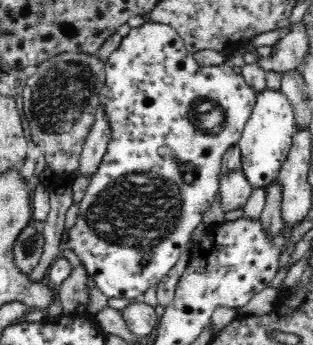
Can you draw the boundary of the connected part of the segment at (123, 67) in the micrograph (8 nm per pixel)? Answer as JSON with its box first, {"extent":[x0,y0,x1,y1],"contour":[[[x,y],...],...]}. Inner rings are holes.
{"extent":[64,22,258,300],"contour":[[[146,22],[139,27],[130,29],[129,33],[124,37],[124,39],[122,39],[120,45],[108,56],[108,59],[105,62],[105,83],[101,87],[99,93],[99,105],[102,105],[102,108],[104,108],[104,112],[106,112],[106,116],[108,116],[108,122],[110,122],[110,130],[112,130],[112,133],[110,133],[110,142],[108,143],[106,154],[104,155],[100,166],[98,166],[98,170],[91,176],[92,181],[90,181],[90,185],[88,185],[88,191],[86,191],[86,194],[79,203],[80,210],[78,212],[76,225],[67,231],[67,240],[64,242],[64,246],[66,248],[72,248],[72,250],[76,252],[76,255],[78,255],[81,261],[80,263],[82,263],[84,269],[88,270],[87,275],[91,279],[91,282],[95,287],[102,291],[103,295],[106,295],[109,298],[114,297],[114,299],[120,299],[120,297],[122,297],[122,299],[137,298],[141,300],[144,293],[150,287],[155,287],[160,283],[172,267],[174,267],[174,264],[180,257],[180,253],[183,250],[184,245],[190,241],[193,231],[203,225],[202,216],[206,211],[209,211],[213,200],[216,199],[216,195],[219,194],[219,177],[221,167],[223,165],[223,156],[226,151],[229,151],[230,147],[234,147],[234,145],[239,143],[243,129],[246,127],[246,123],[254,109],[254,105],[256,105],[256,95],[258,95],[258,92],[256,92],[254,88],[250,87],[250,85],[246,83],[246,80],[244,80],[244,77],[242,77],[242,74],[236,73],[232,68],[232,65],[229,65],[228,63],[213,65],[210,67],[197,66],[193,53],[188,51],[188,48],[185,46],[185,41],[181,35],[173,27],[164,25],[163,23]]]}

